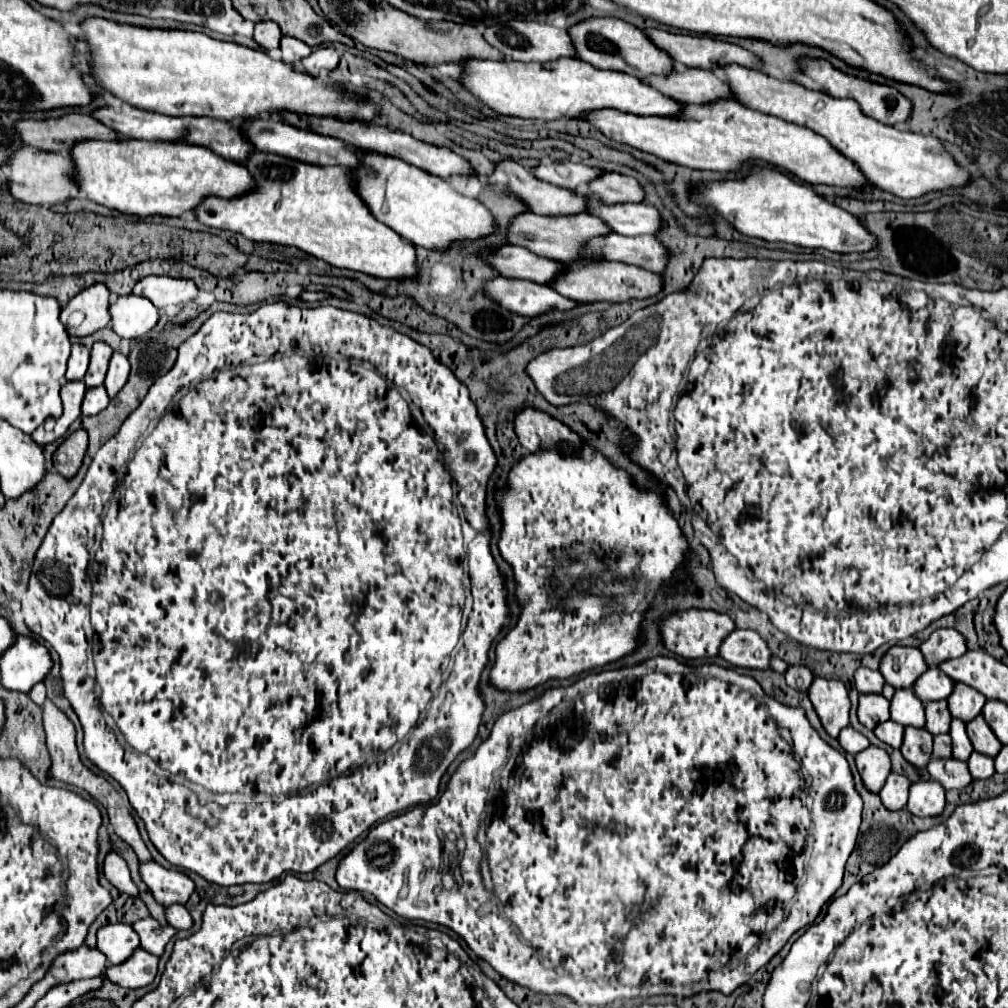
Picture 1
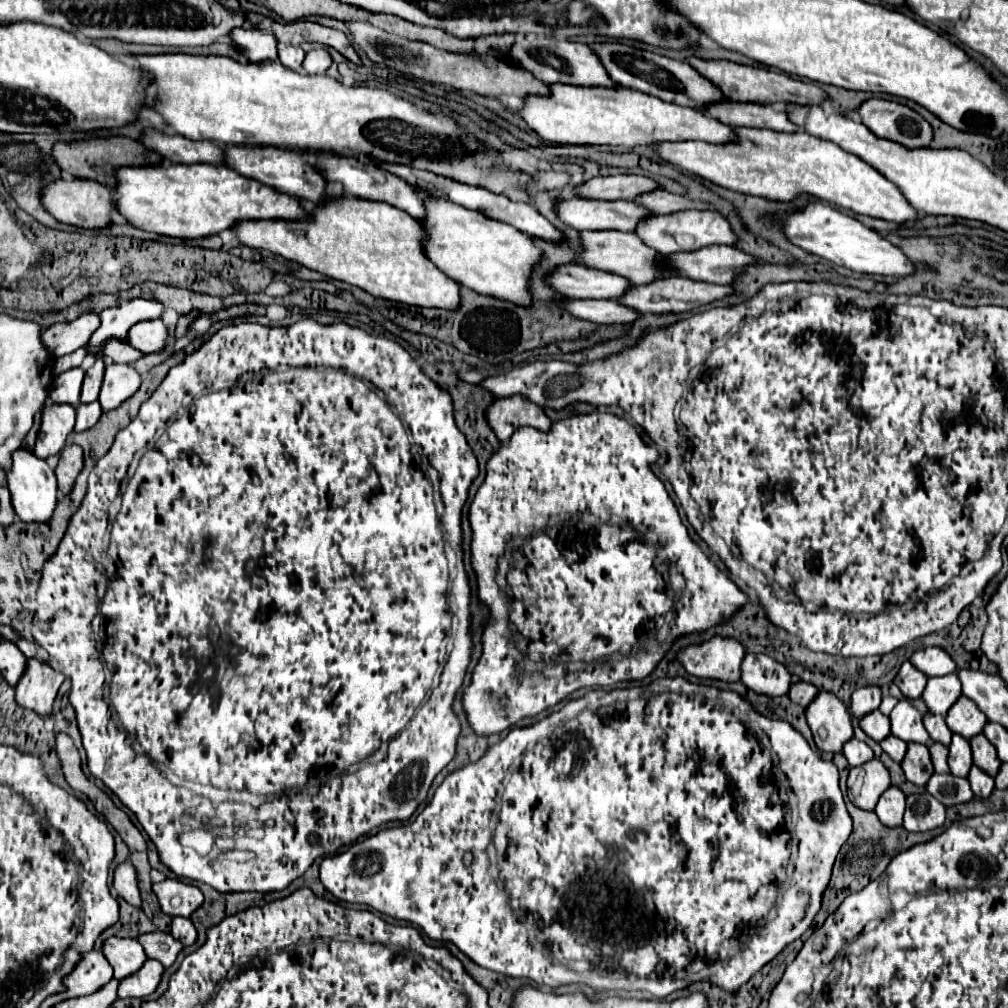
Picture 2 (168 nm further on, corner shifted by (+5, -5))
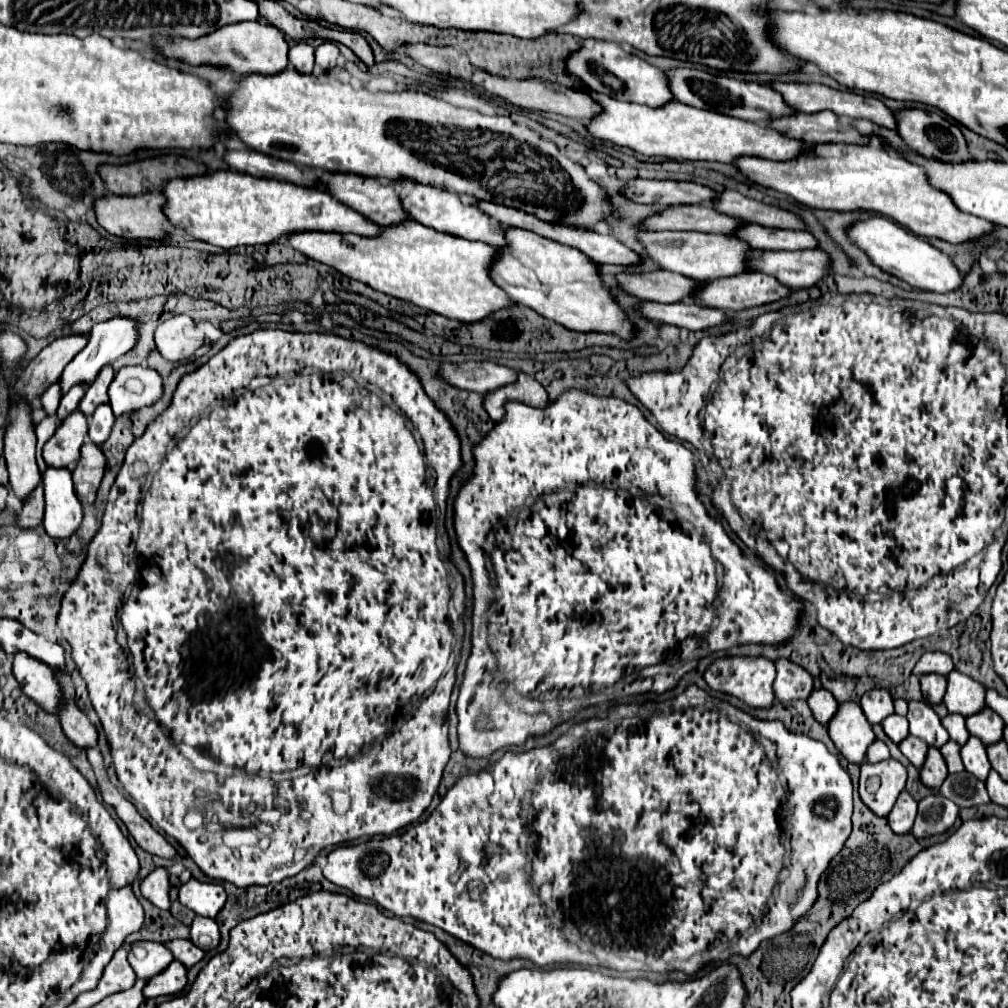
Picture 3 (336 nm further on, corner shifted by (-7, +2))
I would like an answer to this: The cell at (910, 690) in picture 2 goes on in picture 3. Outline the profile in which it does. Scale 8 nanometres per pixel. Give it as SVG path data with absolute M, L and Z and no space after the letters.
M924 674L924 676L920 676L920 686L922 686L924 700L928 704L940 704L944 698L944 692L946 692L946 676Z

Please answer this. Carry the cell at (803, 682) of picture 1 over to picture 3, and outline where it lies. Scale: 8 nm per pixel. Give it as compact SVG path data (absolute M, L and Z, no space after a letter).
M818 688L818 690L812 690L812 694L808 698L808 706L820 724L828 724L828 720L834 716L834 712L838 708L838 702L828 690Z

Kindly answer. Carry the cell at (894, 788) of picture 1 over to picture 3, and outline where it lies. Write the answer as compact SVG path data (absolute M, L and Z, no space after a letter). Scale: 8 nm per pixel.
M904 790L894 808L890 810L888 814L888 822L890 822L890 828L896 832L896 834L906 834L912 830L912 824L914 824L914 818L916 818L916 808L918 808L918 802Z

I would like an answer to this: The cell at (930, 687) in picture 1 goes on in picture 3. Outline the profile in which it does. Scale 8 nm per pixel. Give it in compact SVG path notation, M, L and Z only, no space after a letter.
M952 670L946 678L948 678L948 688L944 696L944 706L948 708L948 712L970 716L986 706L984 686L980 682L958 670Z

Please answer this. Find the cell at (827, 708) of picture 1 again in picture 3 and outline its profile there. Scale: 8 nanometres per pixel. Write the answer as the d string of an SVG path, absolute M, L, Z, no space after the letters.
M856 702L838 704L832 722L828 722L828 734L840 754L856 764L864 762L866 748L874 742L872 726Z

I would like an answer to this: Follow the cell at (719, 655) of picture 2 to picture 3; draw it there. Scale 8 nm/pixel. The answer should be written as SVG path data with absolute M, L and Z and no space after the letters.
M722 656L716 658L704 672L704 680L712 690L734 694L748 706L770 706L774 702L772 694L774 676L776 676L774 662L764 656Z

